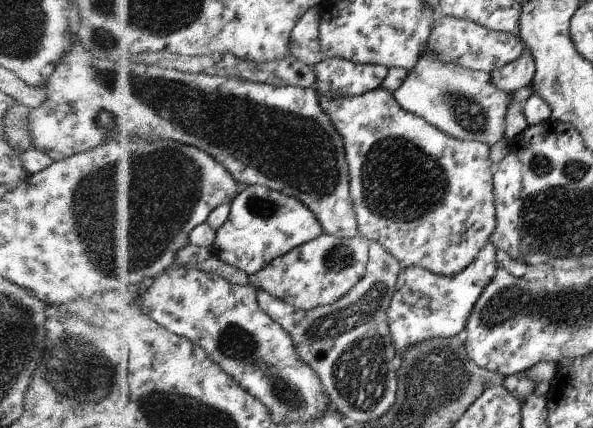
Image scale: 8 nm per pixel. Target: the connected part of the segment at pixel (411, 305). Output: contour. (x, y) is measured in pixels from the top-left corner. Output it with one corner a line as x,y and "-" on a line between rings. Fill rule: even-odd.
490,242
464,271
454,276
438,276
438,273
418,266
401,268
389,308
389,330
397,348
397,359
424,340
463,335
477,300
496,278
497,271
497,248

